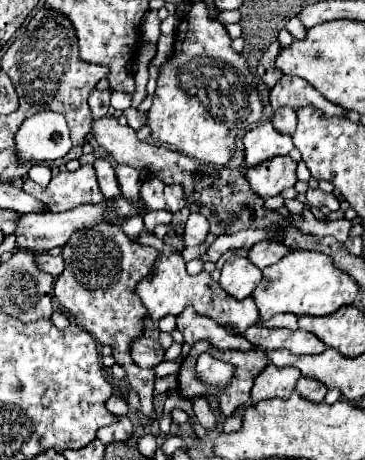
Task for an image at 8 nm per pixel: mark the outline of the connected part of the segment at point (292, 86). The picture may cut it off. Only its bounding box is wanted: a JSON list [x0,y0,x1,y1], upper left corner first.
[270,76,346,116]

